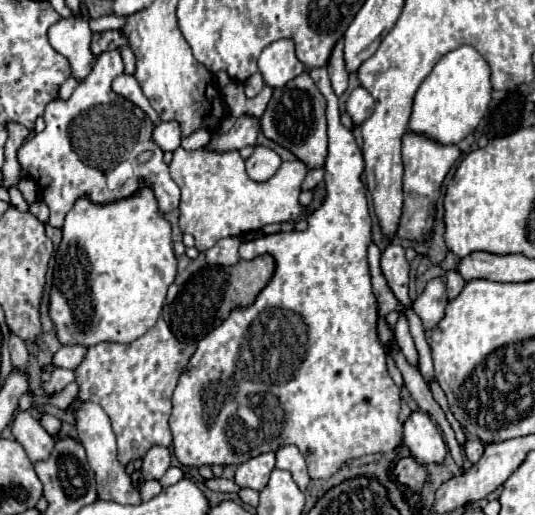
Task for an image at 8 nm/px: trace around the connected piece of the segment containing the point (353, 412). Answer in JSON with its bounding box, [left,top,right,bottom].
[169,66,403,478]

